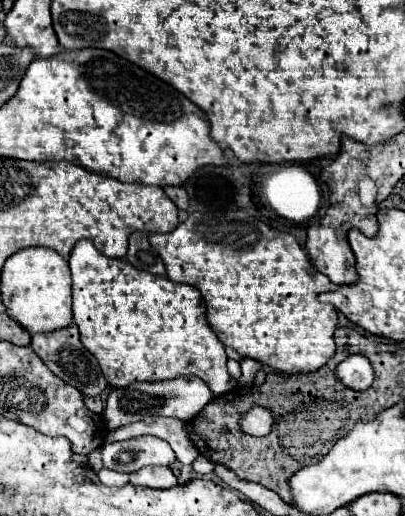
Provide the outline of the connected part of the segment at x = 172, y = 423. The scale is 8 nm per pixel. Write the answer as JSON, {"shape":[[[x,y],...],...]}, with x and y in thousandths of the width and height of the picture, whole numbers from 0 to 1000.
{"shape":[[[375,806],[346,818],[326,818],[301,833],[281,833],[277,845],[267,853],[321,853],[336,845],[356,845],[356,841],[375,841],[390,845],[410,857],[420,857],[420,864],[435,876],[440,895],[449,899],[474,899],[479,888],[489,884],[489,872],[479,868],[469,841],[459,833],[459,822],[440,810],[405,810],[405,806]]]}

